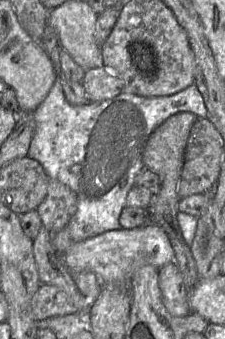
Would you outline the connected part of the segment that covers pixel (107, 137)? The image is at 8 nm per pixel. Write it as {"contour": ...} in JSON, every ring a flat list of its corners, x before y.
{"contour":[[57,80,34,112,35,131,27,156,38,161,47,176,68,186,77,197,77,211,67,224,73,242,121,228,119,216,136,176,145,168,142,155,152,132,170,116,191,112,206,118,207,108,193,83,169,96,141,97,128,92,99,102,70,104]]}

